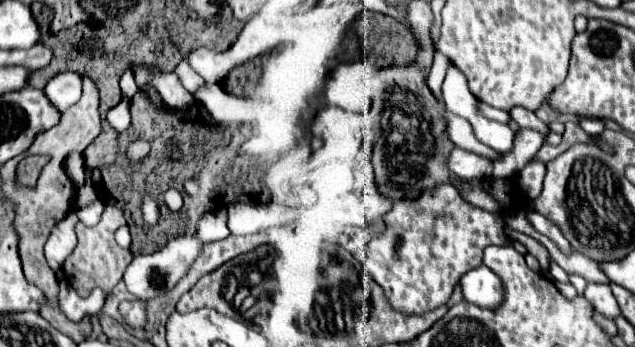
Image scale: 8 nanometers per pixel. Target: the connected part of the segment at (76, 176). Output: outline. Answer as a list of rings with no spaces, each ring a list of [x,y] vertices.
[[[71,153],[65,161],[65,169],[67,175],[73,179],[73,183],[77,187],[83,185],[83,177],[85,177],[85,167],[83,167],[83,155],[81,153]]]

